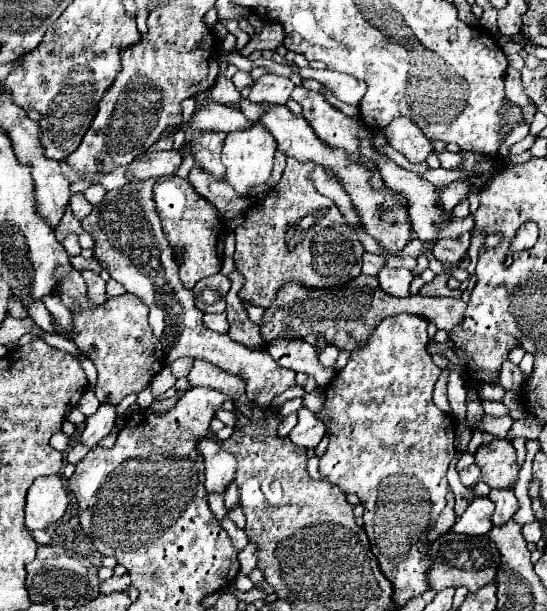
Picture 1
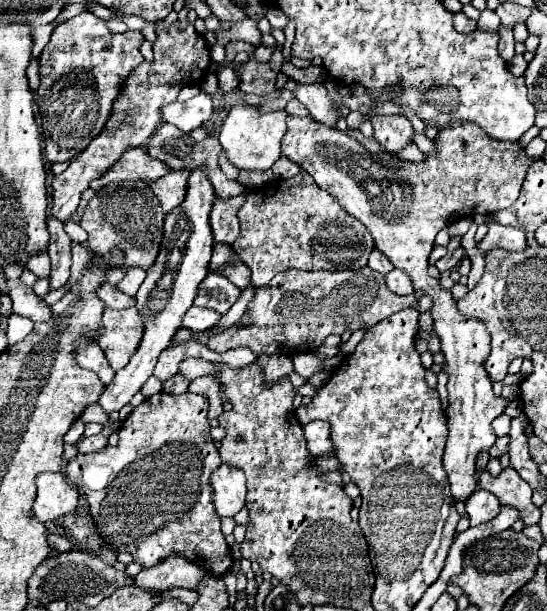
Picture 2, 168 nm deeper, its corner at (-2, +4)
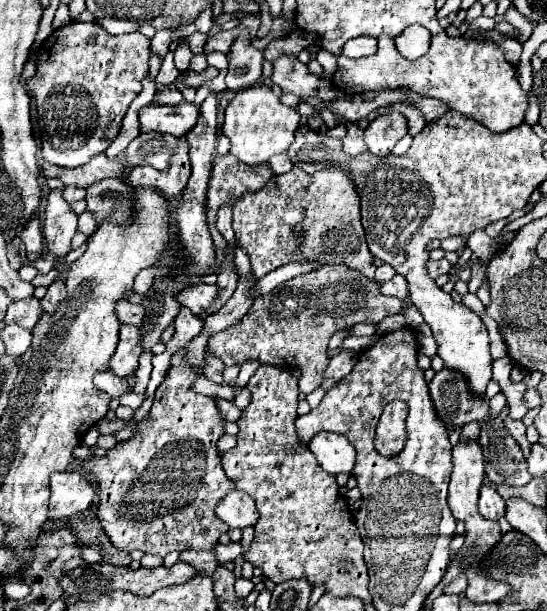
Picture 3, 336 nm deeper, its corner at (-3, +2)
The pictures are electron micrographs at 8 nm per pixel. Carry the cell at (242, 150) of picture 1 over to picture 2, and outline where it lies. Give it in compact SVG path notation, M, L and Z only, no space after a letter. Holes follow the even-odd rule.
M239 102L239 104L231 106L231 110L221 126L219 144L223 146L229 160L239 170L269 170L273 166L273 162L281 156L281 138L287 130L285 118L287 118L285 110L261 114L257 110L257 106Z

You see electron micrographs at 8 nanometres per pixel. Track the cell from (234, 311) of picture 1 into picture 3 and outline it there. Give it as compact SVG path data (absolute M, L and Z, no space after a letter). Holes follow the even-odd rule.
M216 156L214 168L208 184L208 226L213 243L218 250L224 250L226 241L214 226L216 212L226 202L236 202L244 192L256 192L266 186L266 182L272 178L272 170L268 164L262 166L248 166L236 156Z

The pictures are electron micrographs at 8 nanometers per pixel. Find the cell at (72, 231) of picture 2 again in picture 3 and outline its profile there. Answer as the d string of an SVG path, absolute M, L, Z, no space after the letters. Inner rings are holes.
M84 212L84 214L80 214L80 216L78 216L78 232L86 234L86 236L90 238L94 230L96 230L96 222L94 222L92 214L90 214L90 212Z

